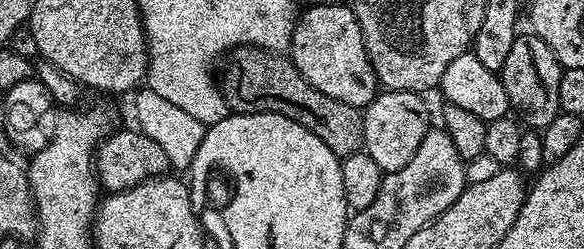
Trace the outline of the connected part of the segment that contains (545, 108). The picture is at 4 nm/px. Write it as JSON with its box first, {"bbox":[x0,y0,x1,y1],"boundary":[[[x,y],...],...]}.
{"bbox":[500,34,563,130],"boundary":[[[520,34],[512,42],[512,51],[509,52],[508,59],[504,62],[500,75],[504,82],[504,90],[510,99],[511,109],[515,113],[517,111],[523,112],[520,120],[527,129],[541,130],[546,128],[548,122],[552,122],[552,118],[558,116],[560,111],[560,78],[562,77],[563,71],[562,64],[556,58],[556,54],[552,54],[548,42],[544,42],[539,36]]]}

